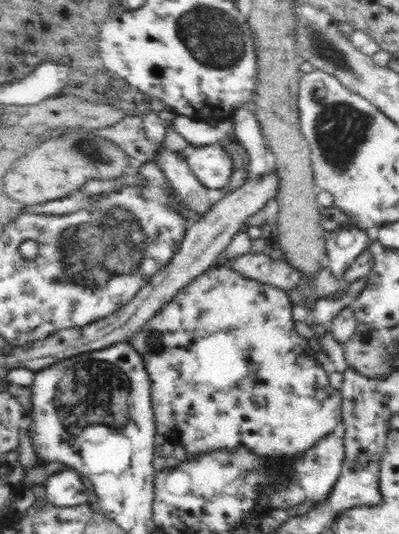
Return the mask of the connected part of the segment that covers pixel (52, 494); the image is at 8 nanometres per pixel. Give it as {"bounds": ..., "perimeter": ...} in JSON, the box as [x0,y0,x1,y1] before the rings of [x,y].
{"bounds":[44,468,88,507],"perimeter":[[[64,468],[48,477],[44,483],[47,501],[55,507],[88,504],[88,489],[72,468]]]}

